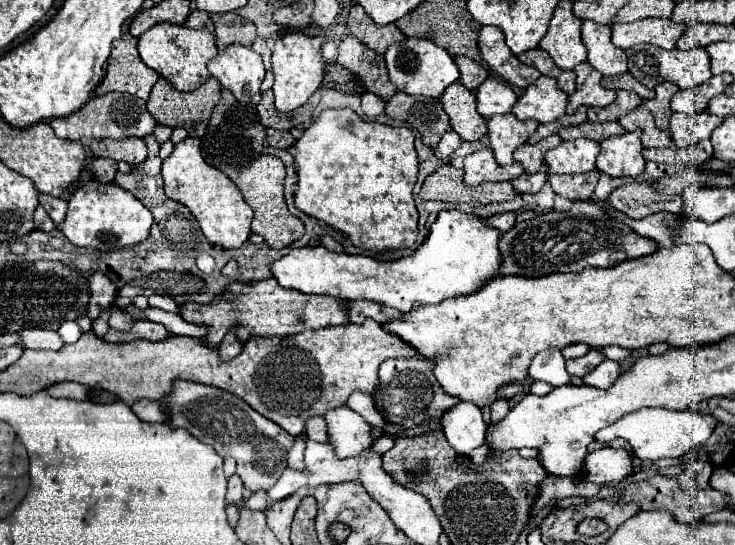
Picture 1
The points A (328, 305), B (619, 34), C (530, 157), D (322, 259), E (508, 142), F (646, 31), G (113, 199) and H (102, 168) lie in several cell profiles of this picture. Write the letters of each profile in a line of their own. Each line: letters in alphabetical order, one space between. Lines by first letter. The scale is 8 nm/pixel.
A
B F
C
D
E
G
H

